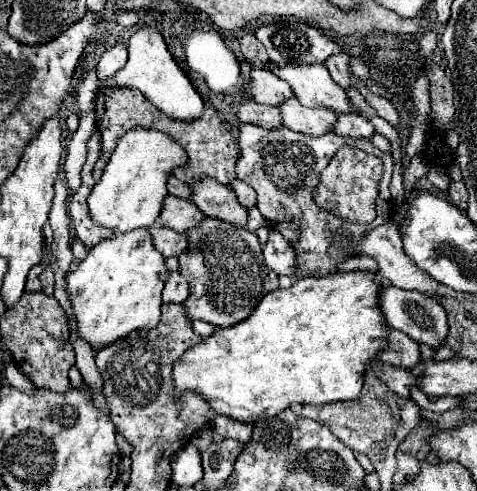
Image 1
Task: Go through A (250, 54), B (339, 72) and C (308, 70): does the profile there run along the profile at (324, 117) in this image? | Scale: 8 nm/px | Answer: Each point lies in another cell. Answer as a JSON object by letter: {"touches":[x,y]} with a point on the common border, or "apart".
{"A":"apart","B":"apart","C":{"touches":[314,107]}}

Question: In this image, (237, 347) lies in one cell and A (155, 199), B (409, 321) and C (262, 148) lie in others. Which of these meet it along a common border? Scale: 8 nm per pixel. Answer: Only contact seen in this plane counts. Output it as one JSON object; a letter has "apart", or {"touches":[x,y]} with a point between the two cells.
{"A":"apart","B":{"touches":[379,306]},"C":{"touches":[328,271]}}

